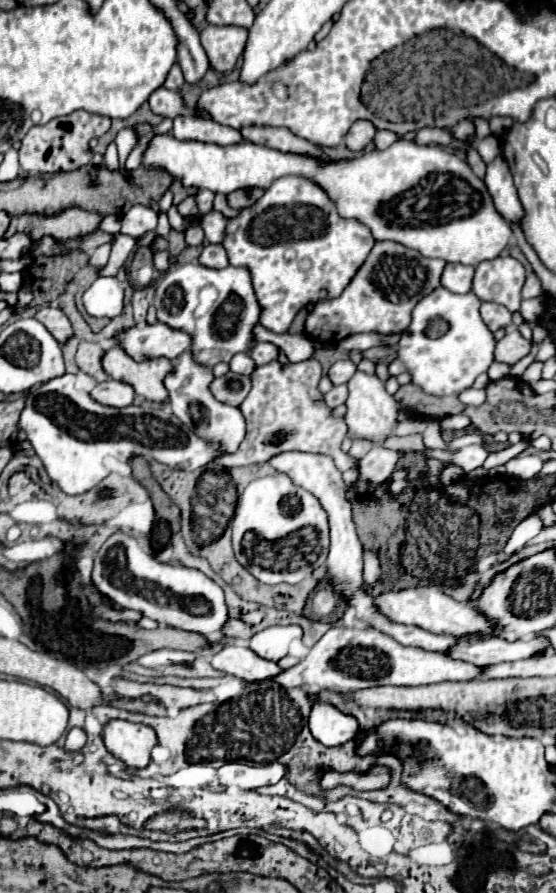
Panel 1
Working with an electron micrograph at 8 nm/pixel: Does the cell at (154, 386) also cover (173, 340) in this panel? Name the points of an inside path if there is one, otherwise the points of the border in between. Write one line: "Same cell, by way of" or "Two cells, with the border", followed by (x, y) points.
Two cells, with the border (114, 343), (118, 343), (128, 356), (137, 361), (153, 360), (154, 358), (161, 357), (174, 361)

